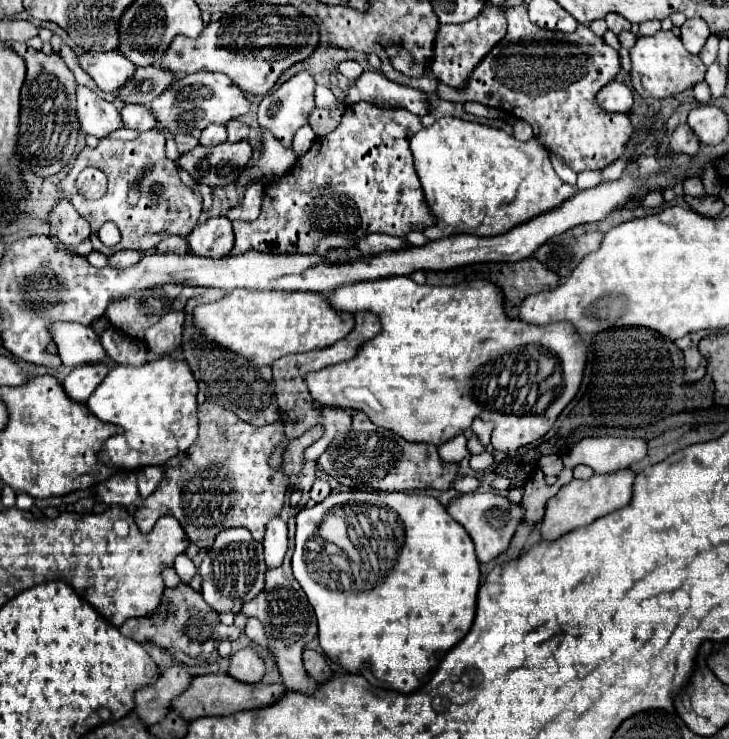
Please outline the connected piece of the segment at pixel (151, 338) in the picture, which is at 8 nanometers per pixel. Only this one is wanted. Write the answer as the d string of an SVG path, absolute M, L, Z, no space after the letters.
M170 311L156 325L144 331L144 339L156 357L166 357L180 347L182 331L184 331L184 313Z

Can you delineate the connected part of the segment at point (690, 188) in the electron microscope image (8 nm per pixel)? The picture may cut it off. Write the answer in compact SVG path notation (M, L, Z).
M690 177L684 181L684 193L690 197L706 197L706 191L702 189L702 181L698 177Z

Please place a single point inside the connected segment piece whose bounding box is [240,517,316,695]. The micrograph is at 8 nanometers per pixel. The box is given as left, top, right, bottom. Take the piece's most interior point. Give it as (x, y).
(289, 620)

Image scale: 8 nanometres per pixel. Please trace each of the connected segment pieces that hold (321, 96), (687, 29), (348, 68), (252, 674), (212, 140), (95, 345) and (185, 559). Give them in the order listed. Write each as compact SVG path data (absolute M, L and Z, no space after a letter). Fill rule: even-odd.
M322 85L316 87L314 97L316 97L316 107L320 107L320 109L338 109L338 107L344 109L346 107L342 97L336 97L328 87L322 87Z
M686 19L686 23L680 27L680 39L690 53L700 53L708 35L710 29L702 19Z
M354 59L342 61L342 63L338 65L338 69L340 69L340 73L342 73L342 75L346 75L350 81L356 81L356 77L360 77L360 73L364 73L362 65L360 65L358 61L354 61Z
M252 647L232 653L230 665L228 665L228 675L232 679L242 683L258 683L264 673L266 673L264 661Z
M208 125L200 135L200 145L204 145L204 147L220 145L220 143L224 143L228 139L226 135L228 135L226 125Z
M54 323L52 339L58 345L62 363L68 367L104 363L110 357L102 347L100 335L92 327L84 327L78 323Z
M182 553L182 555L176 557L174 569L176 569L178 577L180 577L184 583L190 583L190 579L192 579L194 573L196 573L196 567L194 567L194 563L190 561L190 557L188 557L186 553Z

